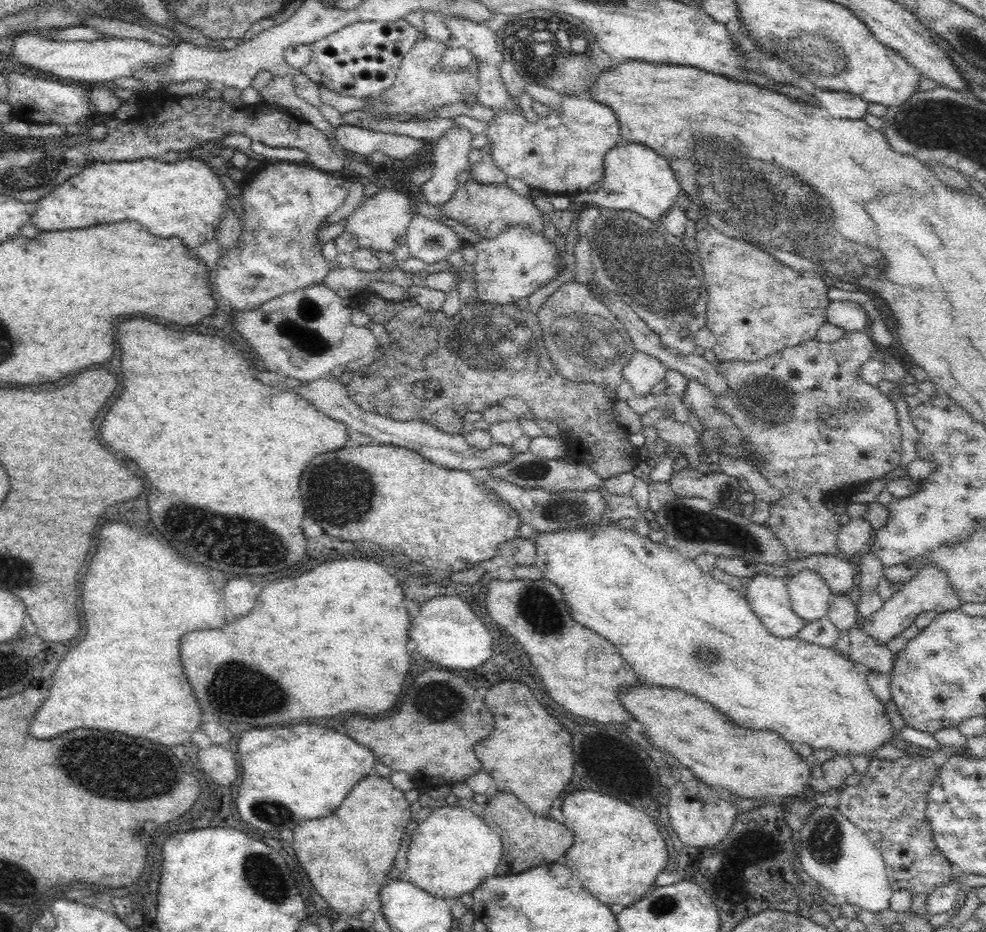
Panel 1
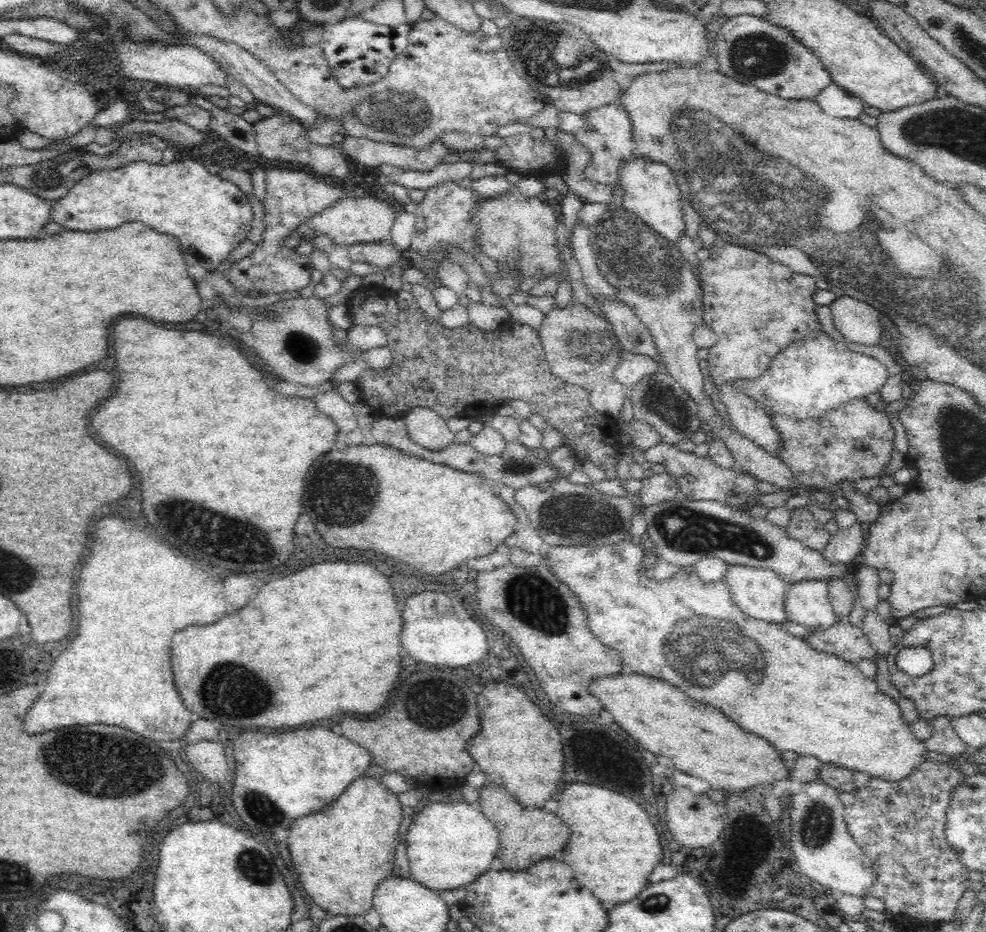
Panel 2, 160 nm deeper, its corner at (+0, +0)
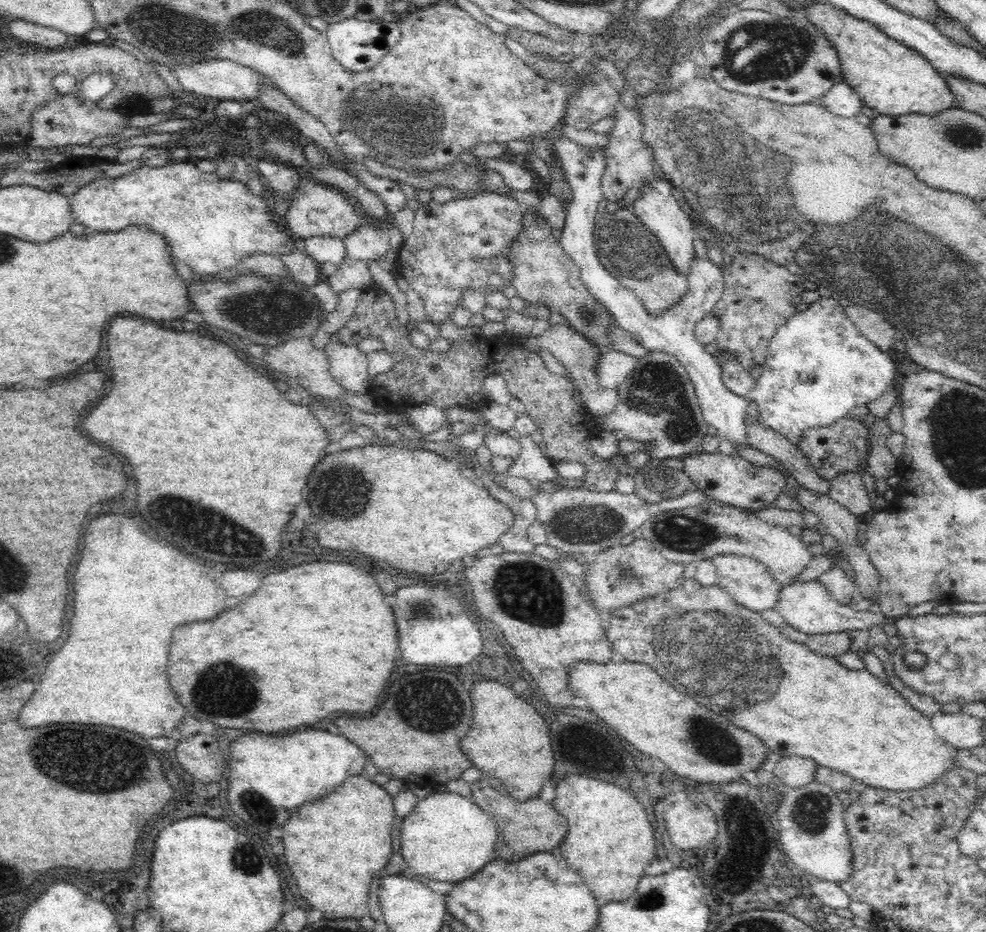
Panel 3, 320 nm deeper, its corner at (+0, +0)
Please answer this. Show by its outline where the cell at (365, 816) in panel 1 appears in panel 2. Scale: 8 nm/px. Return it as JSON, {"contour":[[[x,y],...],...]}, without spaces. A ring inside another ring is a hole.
{"contour":[[[360,776],[352,780],[350,786],[324,810],[296,820],[290,826],[288,848],[306,894],[322,910],[330,910],[334,915],[364,915],[373,908],[373,894],[378,882],[390,877],[390,872],[394,870],[394,850],[397,847],[396,842],[399,842],[396,834],[402,819],[402,805],[396,794],[392,794],[379,779]]]}

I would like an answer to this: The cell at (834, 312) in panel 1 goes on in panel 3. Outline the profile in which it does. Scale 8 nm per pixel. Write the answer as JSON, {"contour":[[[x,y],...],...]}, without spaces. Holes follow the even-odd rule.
{"contour":[[[852,304],[852,306],[845,308],[844,312],[856,325],[856,328],[860,330],[860,333],[864,334],[868,341],[880,347],[880,350],[884,353],[889,353],[893,349],[896,340],[900,340],[900,336],[892,323],[889,323],[873,310]]]}

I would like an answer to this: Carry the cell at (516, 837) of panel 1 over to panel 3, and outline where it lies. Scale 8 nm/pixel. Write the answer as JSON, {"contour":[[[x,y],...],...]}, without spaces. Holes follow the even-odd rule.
{"contour":[[[492,777],[477,780],[471,783],[471,792],[471,801],[480,806],[496,823],[498,835],[495,841],[495,854],[508,862],[516,862],[518,858],[540,851],[557,852],[562,838],[568,833],[566,818],[558,814],[550,804],[546,804],[538,796],[520,801],[508,793],[501,780]]]}

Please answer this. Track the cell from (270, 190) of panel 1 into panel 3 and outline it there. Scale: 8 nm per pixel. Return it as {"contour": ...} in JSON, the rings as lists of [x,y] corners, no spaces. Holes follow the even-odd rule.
{"contour":[[[259,158],[255,170],[262,176],[265,184],[274,188],[277,194],[288,201],[293,200],[294,188],[300,182],[300,175],[295,169],[288,168],[284,164],[276,164],[275,161]]]}

